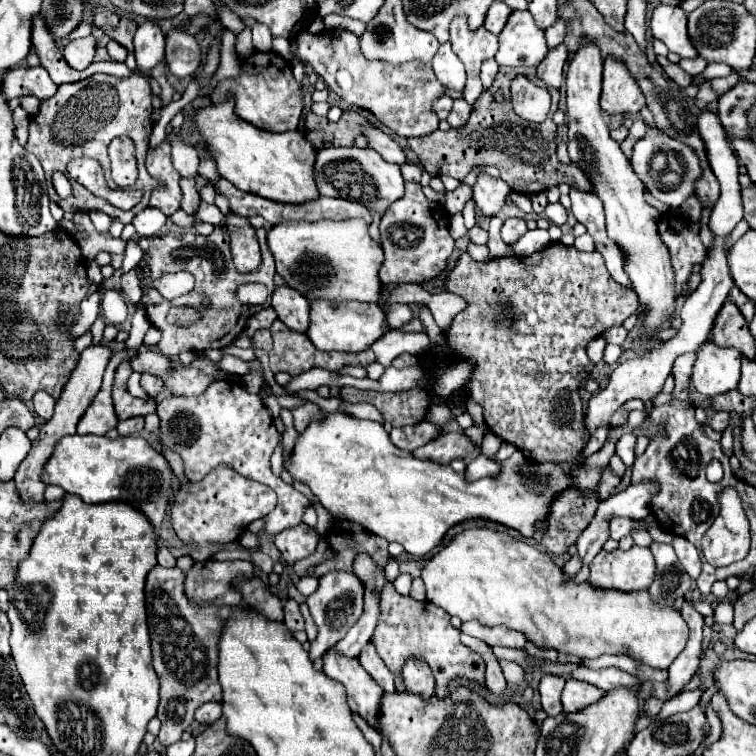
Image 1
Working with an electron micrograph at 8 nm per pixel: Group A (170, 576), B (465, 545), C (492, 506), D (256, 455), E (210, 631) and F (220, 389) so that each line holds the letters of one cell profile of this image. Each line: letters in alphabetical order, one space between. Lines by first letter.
A E
B
C
D F

